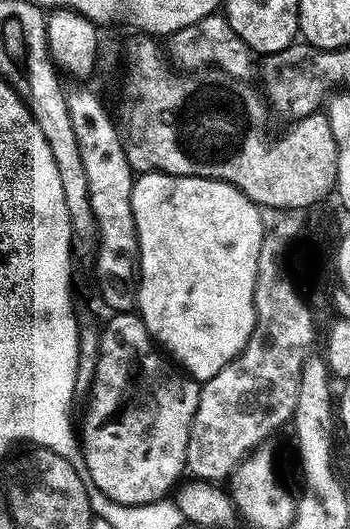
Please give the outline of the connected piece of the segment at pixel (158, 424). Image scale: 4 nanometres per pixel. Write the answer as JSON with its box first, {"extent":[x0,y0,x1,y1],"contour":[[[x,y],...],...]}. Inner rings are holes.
{"extent":[79,310,201,504],"contour":[[[121,310],[110,316],[113,317],[106,324],[104,321],[101,328],[101,350],[107,350],[113,356],[117,356],[117,352],[121,350],[121,352],[127,352],[127,356],[121,354],[121,358],[127,358],[127,362],[139,360],[137,378],[141,378],[139,382],[145,390],[145,396],[149,396],[149,400],[143,396],[143,402],[147,402],[147,406],[137,418],[141,422],[139,426],[141,428],[145,426],[151,432],[131,432],[129,442],[125,440],[125,444],[105,442],[103,432],[95,430],[95,416],[101,416],[101,414],[92,412],[86,407],[81,428],[79,424],[79,440],[87,440],[87,446],[81,446],[81,453],[84,454],[87,467],[91,470],[92,481],[102,490],[107,499],[123,504],[155,503],[166,499],[178,487],[186,471],[187,442],[191,434],[191,422],[199,406],[201,384],[180,367],[171,368],[170,361],[159,351],[158,345],[150,336],[140,315],[129,310]],[[139,366],[141,370],[147,370],[147,374],[141,372],[139,376]],[[155,376],[161,380],[155,380]]]}

